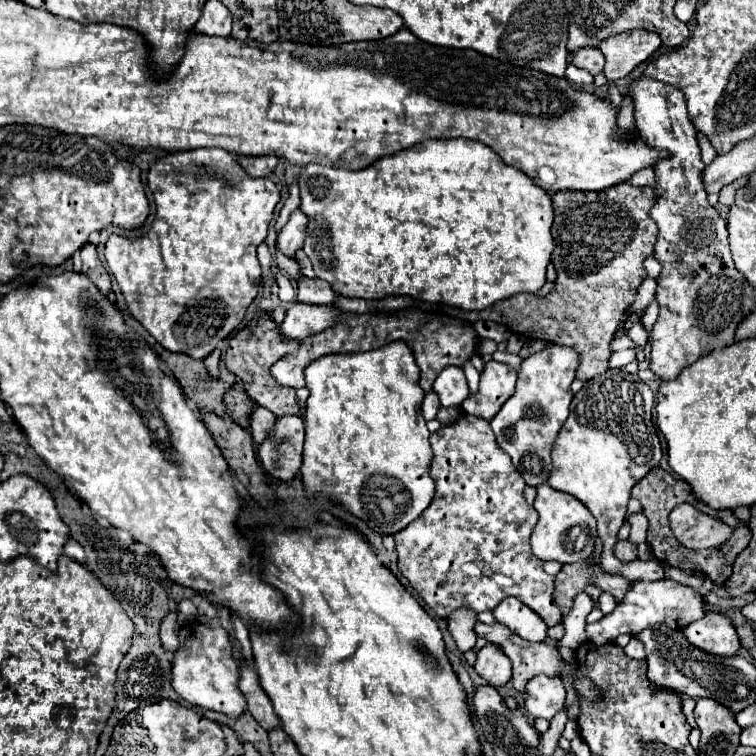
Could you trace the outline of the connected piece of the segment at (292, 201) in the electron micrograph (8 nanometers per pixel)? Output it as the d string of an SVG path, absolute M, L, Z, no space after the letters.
M292 184L290 186L290 198L286 200L286 204L284 204L284 208L282 208L282 212L280 212L280 216L276 218L276 224L274 224L274 230L276 230L276 234L278 234L278 230L280 230L280 226L288 220L288 216L296 210L300 206L300 194L298 194L298 186L296 184Z

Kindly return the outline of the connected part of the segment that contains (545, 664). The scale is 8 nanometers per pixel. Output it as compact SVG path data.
M478 622L474 630L488 642L502 646L504 654L512 660L512 682L518 692L522 692L526 682L538 674L562 676L566 672L556 644L526 642L524 638L518 638L518 634L512 634L512 630L506 630L502 624Z

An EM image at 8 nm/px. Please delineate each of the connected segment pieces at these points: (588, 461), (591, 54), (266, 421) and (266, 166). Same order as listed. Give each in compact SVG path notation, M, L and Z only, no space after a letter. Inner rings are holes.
M606 370L602 376L588 380L578 394L574 394L570 404L570 416L562 426L558 440L552 450L552 474L548 484L560 492L572 494L578 498L598 520L598 536L603 544L600 567L608 574L622 574L630 582L654 581L664 578L664 569L657 560L640 561L636 559L629 563L620 562L613 553L614 544L618 542L617 534L626 516L626 504L630 500L630 490L634 484L644 478L654 466L662 460L662 446L652 424L652 406L654 392L644 384L636 374L626 370Z
M582 48L576 54L572 54L572 64L596 76L604 68L604 54L600 54L598 48Z
M256 408L252 412L252 416L250 416L250 432L252 432L252 438L254 438L256 444L262 444L266 440L266 436L274 428L274 422L276 422L276 416L266 408Z
M238 156L238 164L250 174L252 178L262 178L272 173L278 164L278 157L270 156Z

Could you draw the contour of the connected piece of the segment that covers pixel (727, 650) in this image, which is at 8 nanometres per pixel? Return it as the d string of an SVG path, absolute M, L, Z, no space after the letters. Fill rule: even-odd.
M706 612L702 620L686 626L684 634L690 644L716 656L732 656L740 648L736 626L732 618L722 612Z

